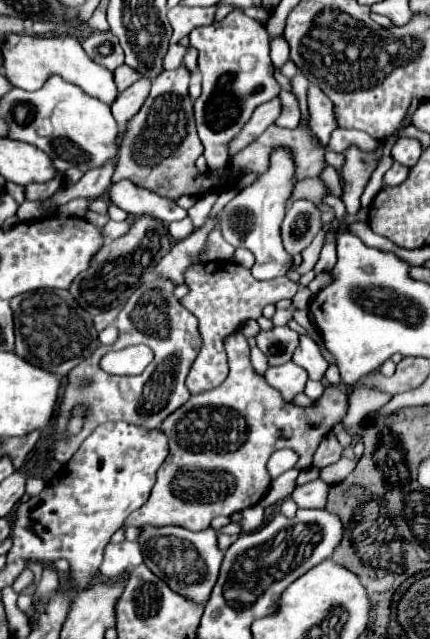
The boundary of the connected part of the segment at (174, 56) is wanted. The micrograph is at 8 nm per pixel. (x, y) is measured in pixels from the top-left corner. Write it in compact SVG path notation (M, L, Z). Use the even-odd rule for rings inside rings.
M170 45L168 57L164 59L164 69L178 69L182 65L186 53L188 53L188 47L184 47L184 45Z

